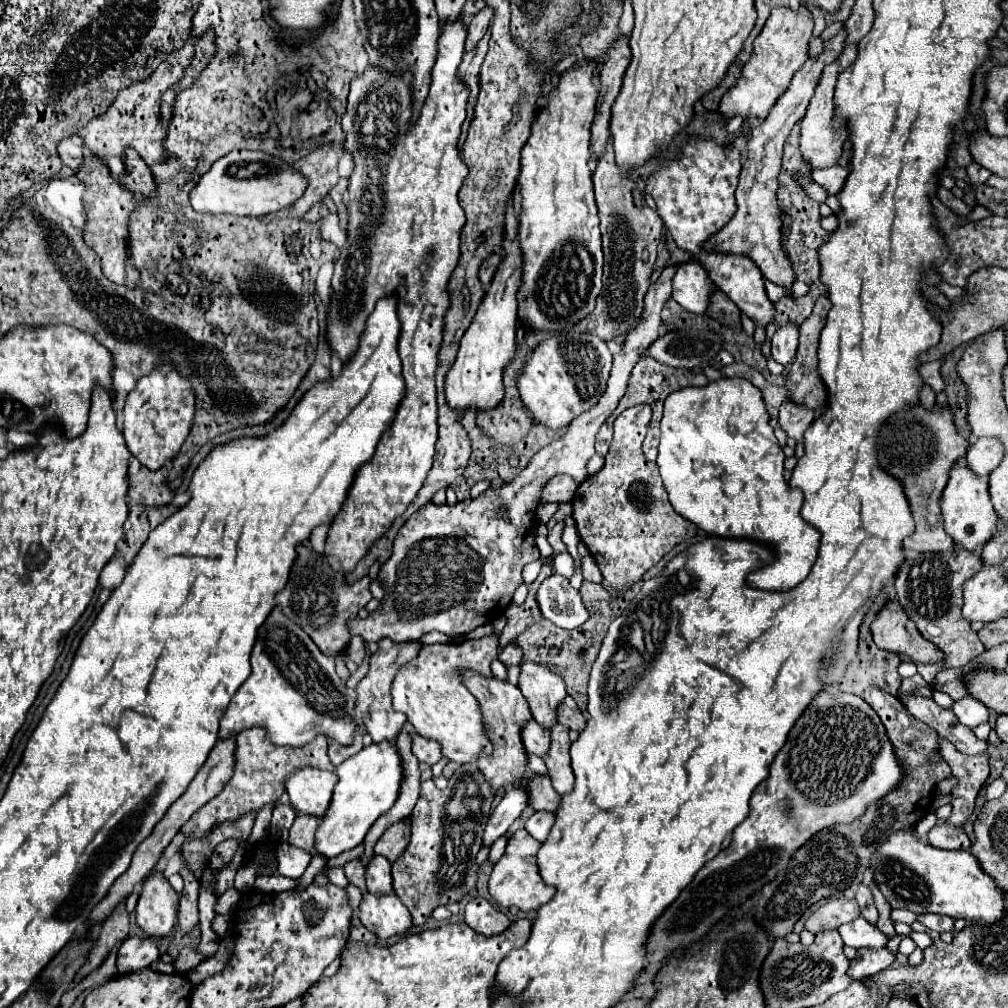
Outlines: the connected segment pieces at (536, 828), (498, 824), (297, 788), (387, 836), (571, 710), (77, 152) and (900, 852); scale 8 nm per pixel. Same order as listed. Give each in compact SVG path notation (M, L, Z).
M533 812L533 816L525 822L525 830L535 838L535 840L545 840L551 826L555 822L555 814L553 812Z
M523 786L519 788L507 788L505 796L501 802L495 806L493 814L489 816L489 822L485 826L483 838L481 838L481 848L491 846L497 838L501 838L507 828L521 816L521 812L527 808L527 790Z
M299 768L285 778L285 792L297 812L323 816L329 808L337 776L319 768Z
M409 818L393 824L391 828L383 832L383 836L377 840L373 850L385 856L389 862L395 862L401 856L401 852L405 850L405 846L409 844L409 828L411 828Z
M565 696L565 700L557 706L557 722L565 724L565 726L569 726L571 730L577 730L577 732L581 732L585 728L585 718L577 710L571 696Z
M73 134L65 140L61 140L61 144L57 144L57 152L65 166L77 170L77 158L83 160L83 140Z
M913 828L893 832L869 862L873 880L891 908L905 908L915 914L935 912L965 918L967 924L993 924L1005 916L1005 898L993 878L965 850L939 850L919 840Z

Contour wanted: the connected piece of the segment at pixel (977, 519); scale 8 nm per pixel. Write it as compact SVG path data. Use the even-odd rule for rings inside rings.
M957 462L951 470L949 482L941 496L941 514L943 514L943 528L955 540L955 544L977 552L983 544L995 534L997 514L993 510L989 492L987 492L987 478L977 478L963 462Z

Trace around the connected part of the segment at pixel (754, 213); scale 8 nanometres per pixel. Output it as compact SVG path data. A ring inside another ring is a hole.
M845 28L833 36L831 40L823 42L823 52L815 58L809 58L795 74L793 80L787 88L787 92L777 100L777 104L771 108L769 116L765 122L751 130L749 134L749 154L747 162L743 164L741 176L739 176L739 186L737 186L737 214L731 218L731 222L713 236L705 246L713 248L717 252L733 252L733 254L745 254L753 262L757 262L761 274L765 280L771 280L777 286L783 286L787 290L787 296L791 296L791 286L795 282L791 260L785 250L783 242L783 232L781 232L781 210L777 204L777 176L781 170L781 156L783 156L783 144L785 138L789 136L791 128L795 122L805 116L805 110L809 106L809 100L813 96L813 90L817 86L817 80L821 76L821 70L837 60L837 56L843 52L843 42L845 42Z

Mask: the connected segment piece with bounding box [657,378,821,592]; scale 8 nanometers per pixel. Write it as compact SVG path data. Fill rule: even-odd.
M721 378L705 388L683 388L667 396L661 420L661 444L657 464L663 484L669 492L669 502L677 514L697 524L709 536L719 538L747 538L773 548L775 560L767 568L759 568L747 576L751 588L785 592L807 578L817 556L819 536L817 528L809 526L799 510L803 492L791 490L783 478L783 450L777 444L769 414L761 392L743 378Z

